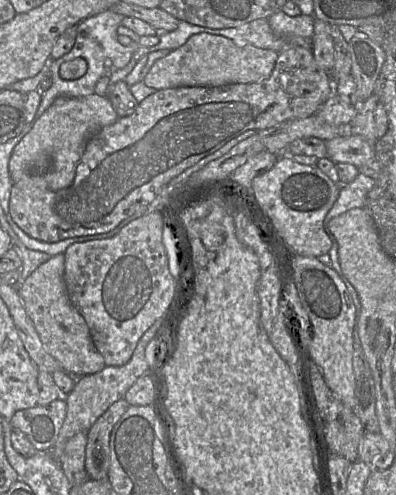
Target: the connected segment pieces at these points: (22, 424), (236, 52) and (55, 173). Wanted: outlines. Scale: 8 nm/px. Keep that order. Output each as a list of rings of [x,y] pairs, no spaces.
[[[65,397],[52,401],[46,406],[15,412],[9,419],[13,428],[21,430],[37,451],[46,451],[56,442],[66,417]]]
[[[201,33],[167,56],[158,59],[145,76],[143,83],[156,90],[178,87],[219,87],[228,84],[255,83],[273,71],[279,53],[251,45],[238,47],[223,36]]]
[[[95,93],[84,97],[60,96],[34,122],[32,129],[12,151],[9,173],[13,183],[27,174],[43,175],[54,191],[69,187],[89,139],[103,127],[114,124],[118,115],[108,97]]]

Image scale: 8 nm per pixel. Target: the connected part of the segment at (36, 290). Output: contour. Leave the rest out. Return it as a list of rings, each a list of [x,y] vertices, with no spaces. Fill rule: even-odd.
[[[64,254],[51,256],[18,285],[18,294],[42,344],[75,378],[95,374],[106,367],[103,356],[95,348],[89,328],[72,305],[64,282]]]

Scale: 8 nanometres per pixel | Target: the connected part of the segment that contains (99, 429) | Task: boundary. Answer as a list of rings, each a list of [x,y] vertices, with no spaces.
[[[125,399],[113,403],[87,432],[85,470],[89,479],[108,479],[110,466],[110,435],[130,404]]]

